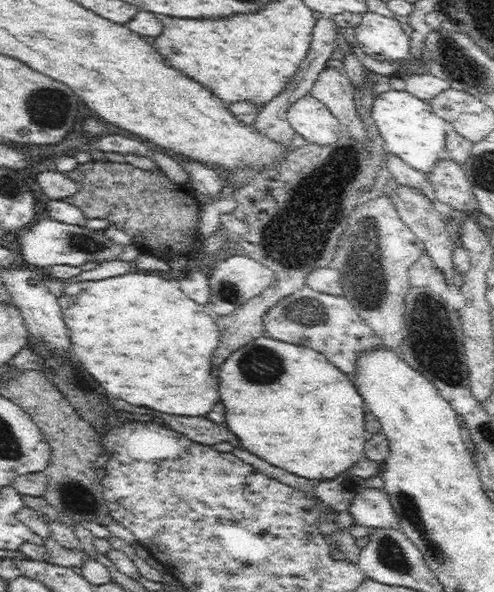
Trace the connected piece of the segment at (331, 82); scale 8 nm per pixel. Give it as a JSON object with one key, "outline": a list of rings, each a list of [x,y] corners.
{"outline":[[[324,67],[310,94],[330,109],[354,142],[366,142],[366,127],[355,105],[355,90],[343,71]]]}

